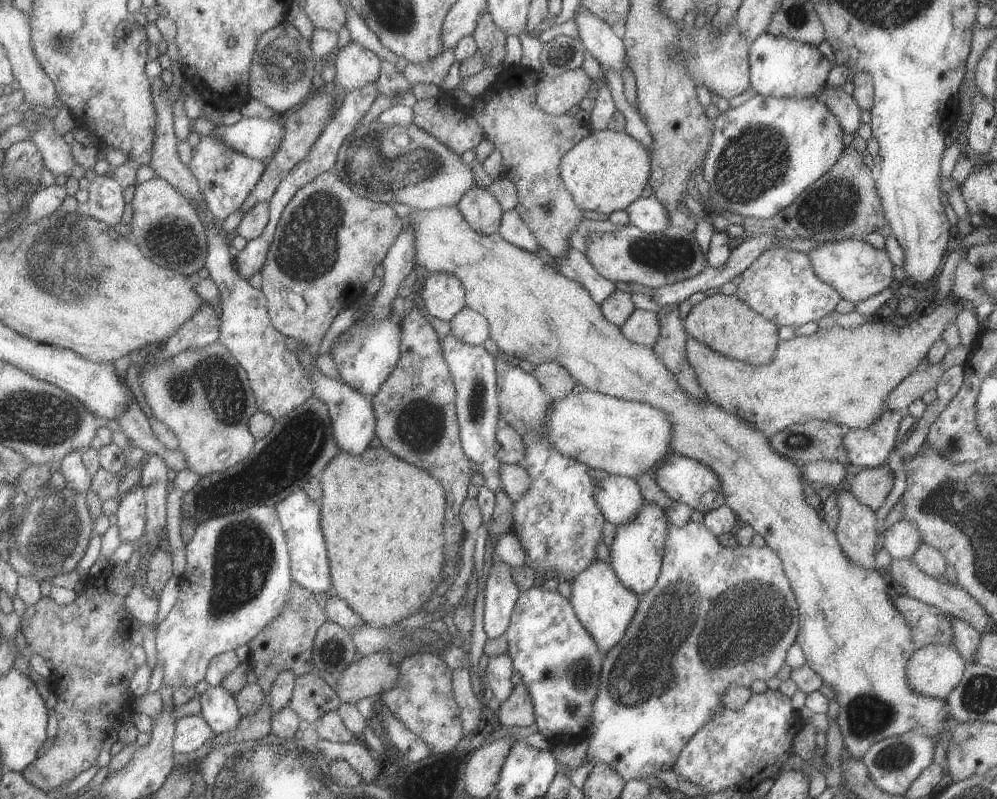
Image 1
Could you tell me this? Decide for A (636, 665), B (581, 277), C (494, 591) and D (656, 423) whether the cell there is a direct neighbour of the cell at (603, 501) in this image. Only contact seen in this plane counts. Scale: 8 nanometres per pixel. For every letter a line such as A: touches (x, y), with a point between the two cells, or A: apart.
A: apart
B: apart
C: apart
D: touches (622, 475)

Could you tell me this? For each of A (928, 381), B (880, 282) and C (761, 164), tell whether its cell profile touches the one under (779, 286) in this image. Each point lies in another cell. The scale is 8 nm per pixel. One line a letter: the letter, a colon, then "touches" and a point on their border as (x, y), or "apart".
A: apart
B: touches (820, 279)
C: apart

